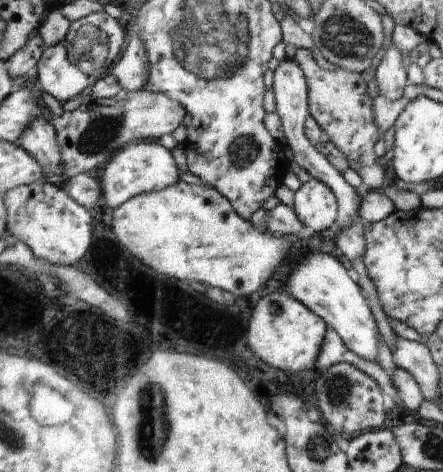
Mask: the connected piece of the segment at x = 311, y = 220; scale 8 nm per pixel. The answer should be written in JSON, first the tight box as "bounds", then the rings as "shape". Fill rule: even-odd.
{"bounds":[293,178,336,232],"shape":[[[311,178],[305,184],[301,184],[300,188],[295,192],[293,198],[293,209],[298,220],[303,225],[310,226],[314,232],[322,232],[326,228],[330,228],[334,224],[336,218],[336,199],[335,194],[330,192],[331,187],[327,184]]]}

